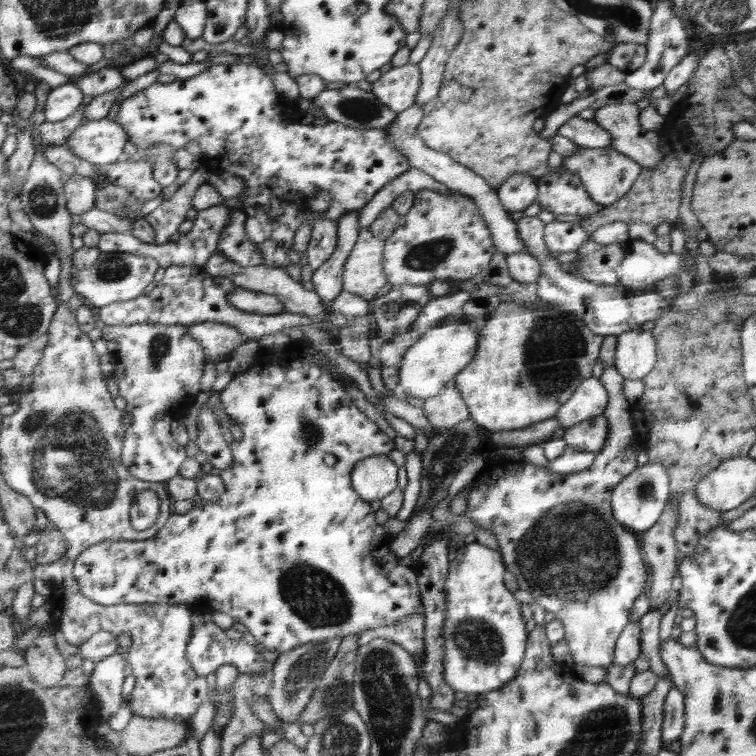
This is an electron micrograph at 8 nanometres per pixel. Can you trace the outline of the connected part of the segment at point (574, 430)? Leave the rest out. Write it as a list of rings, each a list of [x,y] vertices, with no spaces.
[[[602,414],[567,428],[561,439],[567,448],[598,453],[609,440],[610,430],[609,418]]]

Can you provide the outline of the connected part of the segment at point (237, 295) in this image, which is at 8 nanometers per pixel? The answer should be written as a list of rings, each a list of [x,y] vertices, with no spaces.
[[[236,286],[228,294],[228,301],[230,301],[230,305],[245,312],[262,315],[278,315],[286,312],[284,302],[277,296],[252,291],[244,286]]]

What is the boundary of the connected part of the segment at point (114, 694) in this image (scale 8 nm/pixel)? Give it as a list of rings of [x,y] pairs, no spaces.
[[[114,653],[95,664],[90,685],[99,700],[98,712],[107,721],[124,703],[122,685],[129,671],[127,660]]]

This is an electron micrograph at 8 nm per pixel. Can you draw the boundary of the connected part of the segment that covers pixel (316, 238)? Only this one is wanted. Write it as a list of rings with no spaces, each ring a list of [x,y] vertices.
[[[318,220],[314,224],[306,252],[306,260],[313,272],[332,256],[337,240],[337,223],[332,220]]]

